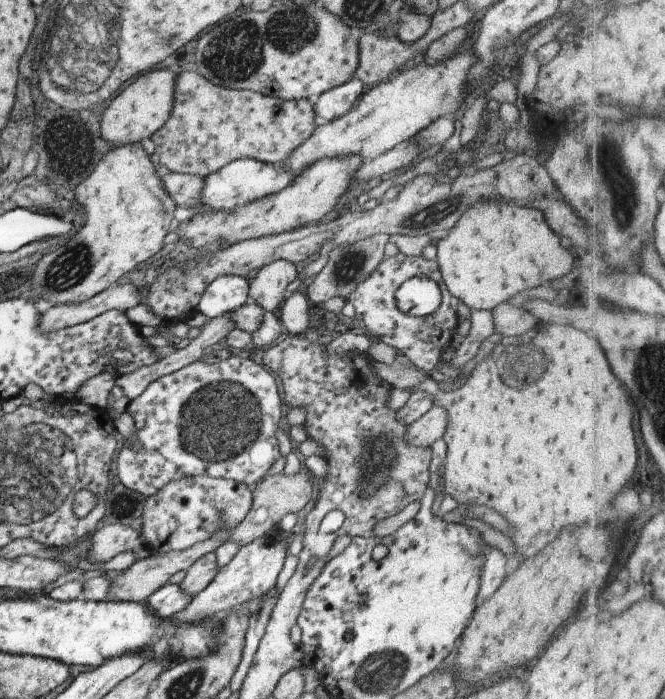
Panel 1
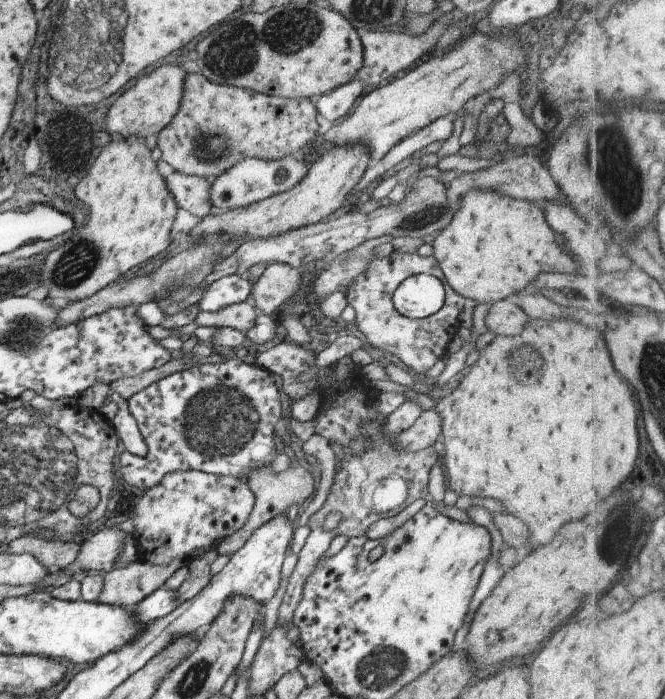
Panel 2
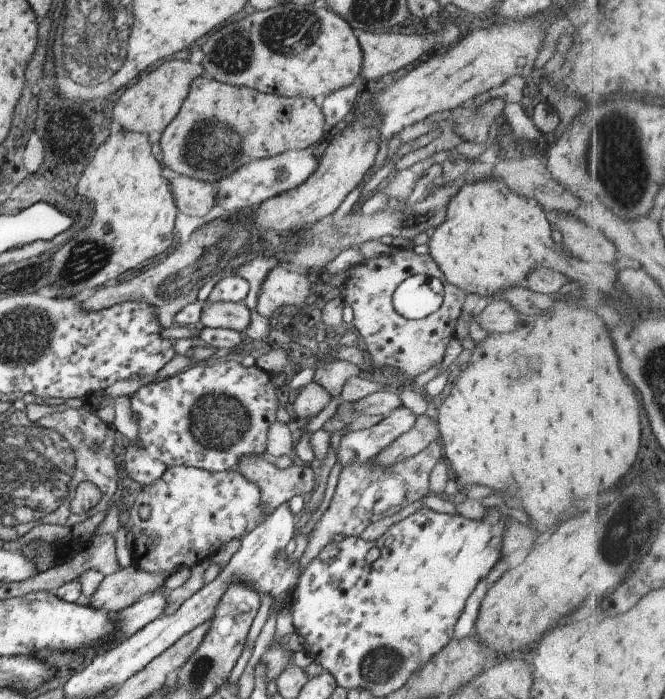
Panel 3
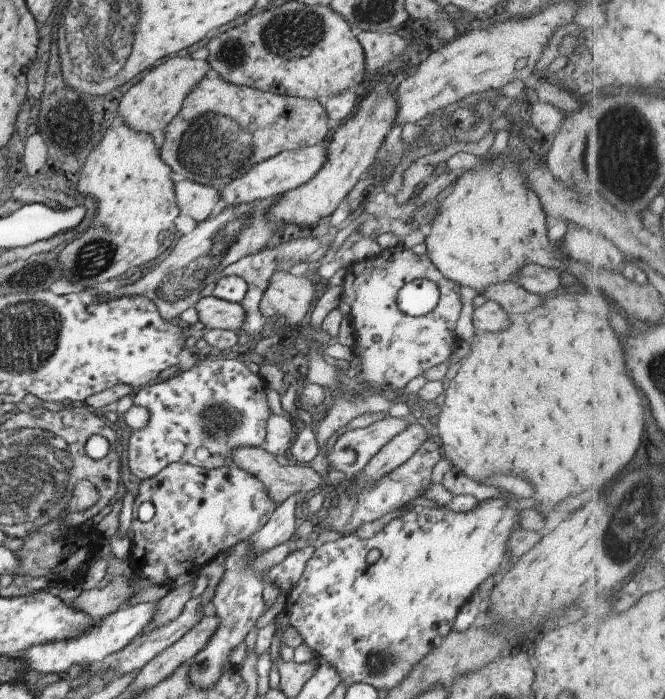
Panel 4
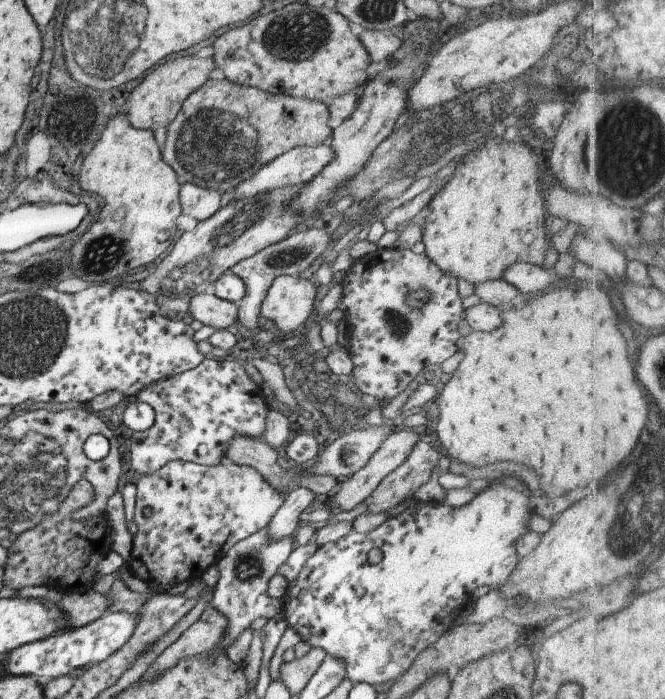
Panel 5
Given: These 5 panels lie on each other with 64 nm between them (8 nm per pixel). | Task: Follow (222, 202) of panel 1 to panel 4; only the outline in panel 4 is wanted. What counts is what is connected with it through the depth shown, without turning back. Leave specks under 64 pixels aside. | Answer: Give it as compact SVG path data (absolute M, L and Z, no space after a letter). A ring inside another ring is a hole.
M315 145L296 150L286 150L273 158L268 158L268 160L256 164L252 170L244 172L240 178L228 182L222 189L219 189L220 199L224 199L225 208L228 208L228 206L237 207L240 204L258 202L258 200L283 195L314 178L324 162L326 162L326 148L324 146Z

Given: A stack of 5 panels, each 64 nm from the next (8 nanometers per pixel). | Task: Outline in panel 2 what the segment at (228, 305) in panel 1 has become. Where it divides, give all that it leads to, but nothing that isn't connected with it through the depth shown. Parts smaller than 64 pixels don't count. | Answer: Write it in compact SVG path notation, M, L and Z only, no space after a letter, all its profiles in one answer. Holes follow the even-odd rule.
M230 275L215 280L200 300L202 311L216 312L225 306L241 303L248 298L253 286L245 276Z

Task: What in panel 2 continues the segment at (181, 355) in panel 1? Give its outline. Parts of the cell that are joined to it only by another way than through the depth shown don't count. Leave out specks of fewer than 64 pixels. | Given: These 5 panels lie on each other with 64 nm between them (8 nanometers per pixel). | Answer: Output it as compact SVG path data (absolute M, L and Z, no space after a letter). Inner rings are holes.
M190 352L188 356L185 356L184 360L176 360L171 358L165 365L153 369L152 371L146 371L140 373L137 377L123 378L115 380L111 386L111 392L118 392L122 398L128 400L131 396L134 396L137 392L140 392L143 388L150 386L153 382L159 381L172 373L180 371L186 364L184 361L192 358L193 353Z

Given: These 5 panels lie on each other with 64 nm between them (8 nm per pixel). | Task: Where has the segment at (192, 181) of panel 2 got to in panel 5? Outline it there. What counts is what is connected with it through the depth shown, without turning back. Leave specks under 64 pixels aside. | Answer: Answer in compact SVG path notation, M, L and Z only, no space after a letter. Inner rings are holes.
M188 182L180 186L181 214L197 221L207 220L221 209L220 200L222 200L222 194L216 190L188 184Z

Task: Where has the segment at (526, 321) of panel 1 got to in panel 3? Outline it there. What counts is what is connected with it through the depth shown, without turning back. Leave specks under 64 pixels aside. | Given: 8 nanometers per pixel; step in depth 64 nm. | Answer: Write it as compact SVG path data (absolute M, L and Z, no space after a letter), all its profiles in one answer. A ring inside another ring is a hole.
M492 298L474 319L489 333L508 333L516 328L519 316L505 300Z

